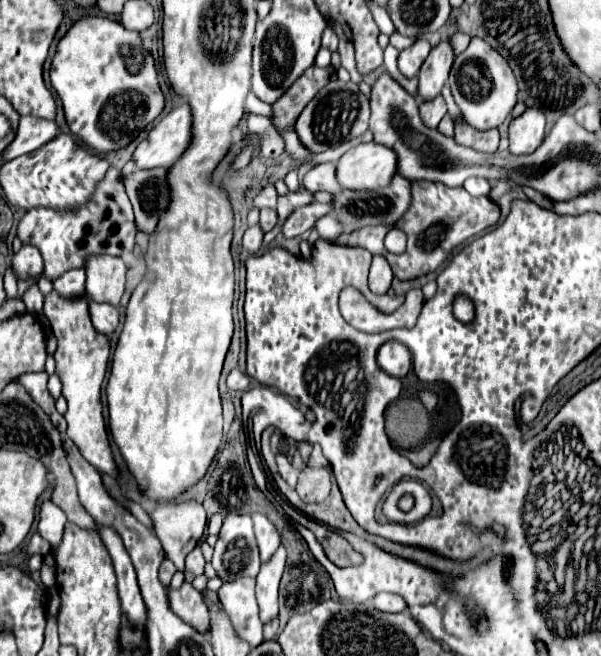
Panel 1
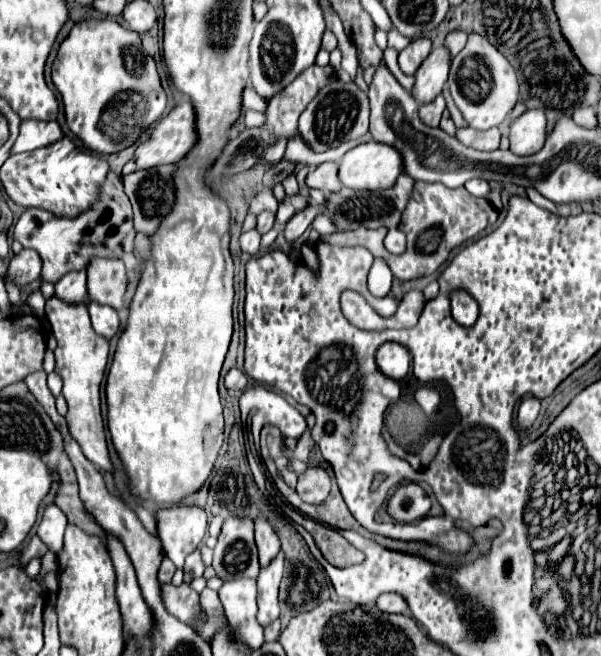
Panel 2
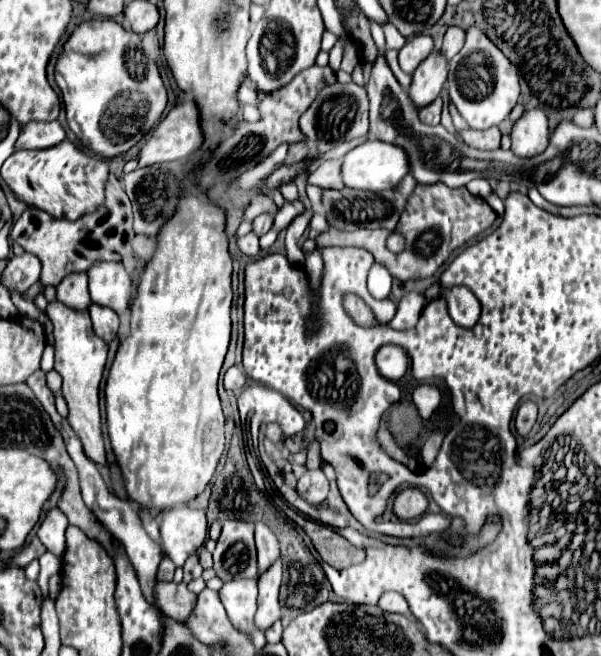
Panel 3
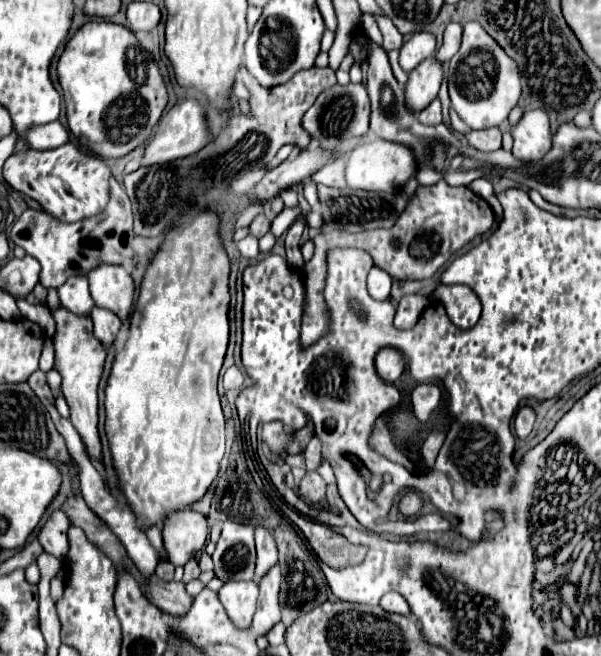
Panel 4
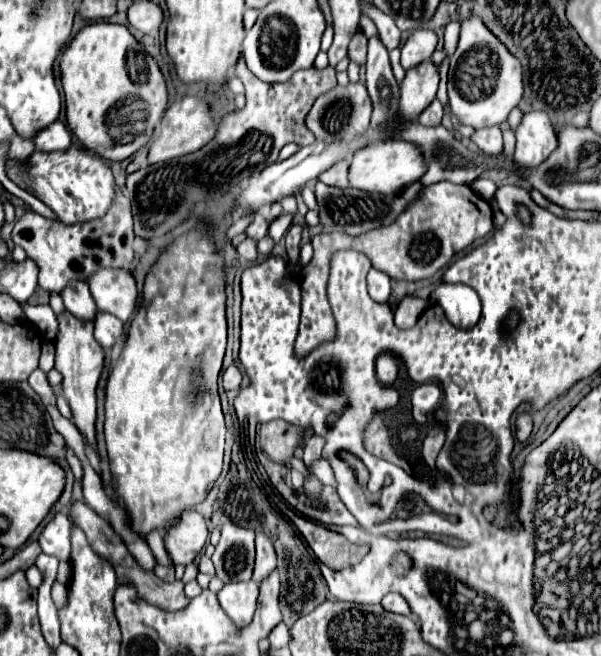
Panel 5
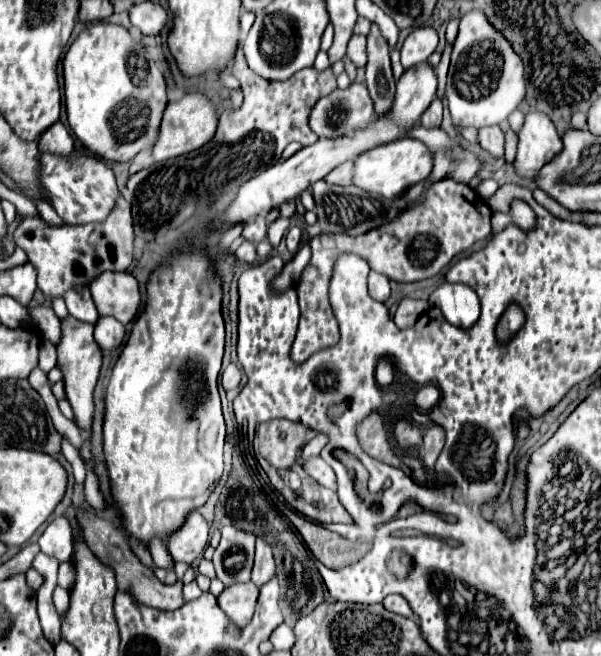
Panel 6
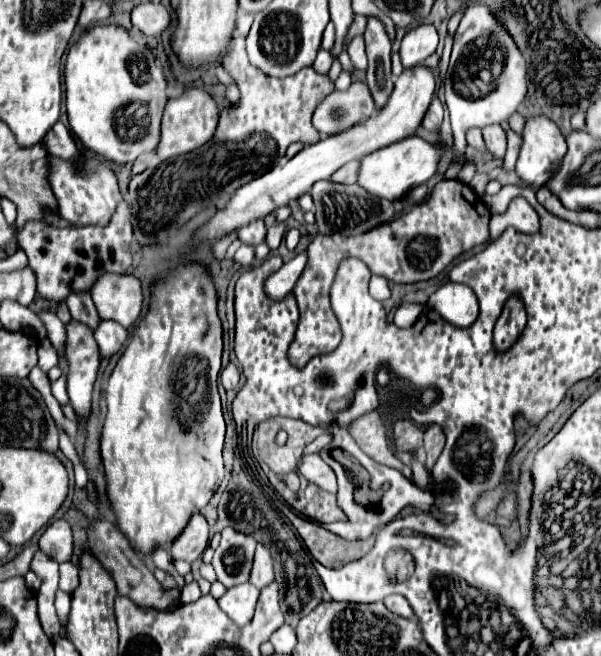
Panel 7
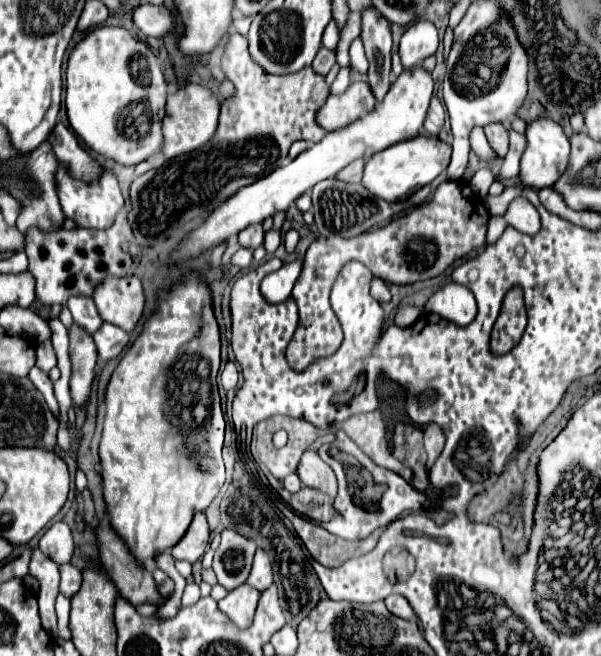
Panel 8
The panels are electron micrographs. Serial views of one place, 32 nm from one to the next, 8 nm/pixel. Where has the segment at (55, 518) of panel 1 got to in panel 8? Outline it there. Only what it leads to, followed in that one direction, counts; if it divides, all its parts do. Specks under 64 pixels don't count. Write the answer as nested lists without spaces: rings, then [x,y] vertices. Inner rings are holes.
[[[54,522],[40,538],[40,550],[48,554],[48,558],[52,558],[56,564],[70,562],[74,552],[70,526],[66,522]]]

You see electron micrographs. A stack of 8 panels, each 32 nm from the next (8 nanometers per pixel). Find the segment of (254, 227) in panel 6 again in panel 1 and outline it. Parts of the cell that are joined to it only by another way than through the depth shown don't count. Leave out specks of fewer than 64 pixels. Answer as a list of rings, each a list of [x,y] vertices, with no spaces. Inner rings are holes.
[[[262,208],[262,212],[260,212],[260,226],[264,228],[264,232],[270,232],[270,230],[276,226],[276,222],[278,222],[276,210],[272,210],[272,208]]]

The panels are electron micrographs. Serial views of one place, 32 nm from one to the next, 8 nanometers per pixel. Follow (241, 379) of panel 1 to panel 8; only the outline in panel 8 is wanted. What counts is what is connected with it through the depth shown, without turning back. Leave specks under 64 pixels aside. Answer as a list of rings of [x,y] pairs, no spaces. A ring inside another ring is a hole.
[[[228,361],[221,372],[220,383],[225,390],[237,389],[239,371],[234,362]]]

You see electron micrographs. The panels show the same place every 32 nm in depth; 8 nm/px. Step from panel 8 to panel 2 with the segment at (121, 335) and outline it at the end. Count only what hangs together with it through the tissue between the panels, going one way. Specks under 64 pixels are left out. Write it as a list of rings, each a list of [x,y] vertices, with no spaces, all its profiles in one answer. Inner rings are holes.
[[[90,302],[90,304],[88,304],[88,310],[90,310],[90,318],[92,318],[94,330],[110,340],[110,338],[116,334],[118,326],[120,326],[118,312],[116,312],[112,306],[96,304],[96,302]]]

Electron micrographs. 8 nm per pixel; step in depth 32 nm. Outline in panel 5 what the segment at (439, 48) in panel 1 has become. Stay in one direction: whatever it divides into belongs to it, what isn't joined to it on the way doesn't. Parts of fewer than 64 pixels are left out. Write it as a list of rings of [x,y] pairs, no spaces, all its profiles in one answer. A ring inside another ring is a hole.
[[[424,60],[416,68],[408,70],[400,84],[400,112],[408,118],[416,118],[436,98],[438,82],[440,72],[432,60]]]

